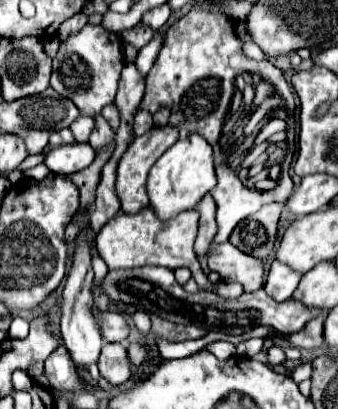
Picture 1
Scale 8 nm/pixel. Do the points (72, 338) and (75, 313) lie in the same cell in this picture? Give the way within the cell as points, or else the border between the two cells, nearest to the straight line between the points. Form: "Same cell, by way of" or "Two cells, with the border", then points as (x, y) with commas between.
Same cell, by way of (73, 326)

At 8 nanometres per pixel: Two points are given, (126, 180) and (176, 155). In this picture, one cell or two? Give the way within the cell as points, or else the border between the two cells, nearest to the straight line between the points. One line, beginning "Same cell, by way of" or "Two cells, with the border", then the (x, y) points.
Two cells, with the border (150, 205), (147, 194), (149, 172), (153, 164), (165, 153), (165, 150), (168, 150), (180, 139)

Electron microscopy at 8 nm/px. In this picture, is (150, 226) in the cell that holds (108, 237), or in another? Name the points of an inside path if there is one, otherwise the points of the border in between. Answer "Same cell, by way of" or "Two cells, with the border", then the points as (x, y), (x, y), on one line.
Same cell, by way of (129, 222)

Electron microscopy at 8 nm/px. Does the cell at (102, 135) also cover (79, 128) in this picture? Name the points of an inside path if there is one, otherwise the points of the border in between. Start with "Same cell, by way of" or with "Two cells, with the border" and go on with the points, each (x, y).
Two cells, with the border (88, 143), (89, 138), (91, 137), (91, 134), (93, 133), (93, 130), (96, 126), (94, 118)

